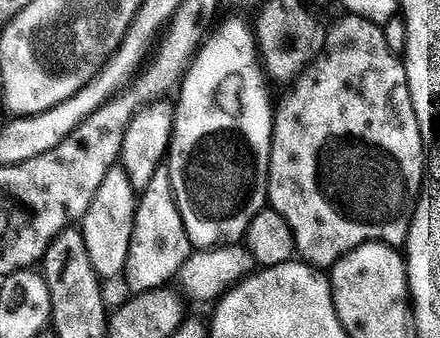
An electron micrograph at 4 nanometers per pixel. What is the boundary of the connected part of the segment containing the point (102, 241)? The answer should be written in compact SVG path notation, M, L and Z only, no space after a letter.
M115 165L106 174L82 220L86 249L101 279L121 277L125 273L128 250L131 248L131 238L134 233L137 201L138 190L132 186L130 176L123 166Z

